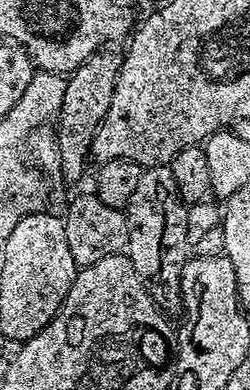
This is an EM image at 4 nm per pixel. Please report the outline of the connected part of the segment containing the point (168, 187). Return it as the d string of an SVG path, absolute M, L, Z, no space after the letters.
M153 165L144 168L141 180L137 182L137 191L125 207L127 214L127 248L126 256L130 257L137 275L143 280L143 286L160 307L168 307L177 301L177 290L181 286L181 275L189 259L189 242L187 240L187 205L177 189L177 179L167 165Z

